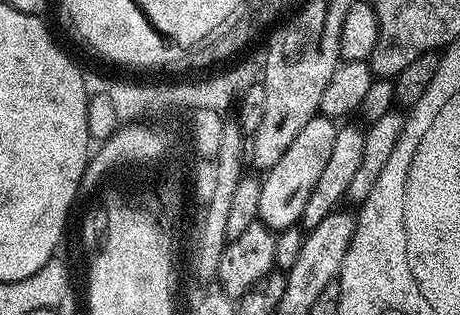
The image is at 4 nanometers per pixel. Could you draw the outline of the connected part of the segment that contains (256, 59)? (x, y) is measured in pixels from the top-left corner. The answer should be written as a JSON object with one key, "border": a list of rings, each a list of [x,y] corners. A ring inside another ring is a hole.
{"border":[[[266,40],[259,49],[254,49],[245,59],[239,60],[232,69],[229,77],[226,75],[213,75],[208,79],[208,83],[195,81],[192,87],[185,83],[173,83],[171,85],[139,85],[129,81],[109,81],[103,89],[88,98],[87,102],[87,122],[92,140],[97,143],[106,141],[121,123],[134,122],[140,120],[143,116],[159,117],[165,112],[178,109],[191,110],[217,110],[226,112],[227,107],[234,101],[239,94],[245,93],[249,87],[262,85],[266,80],[267,61],[272,49],[271,40]],[[147,114],[147,115],[143,115]]]}

